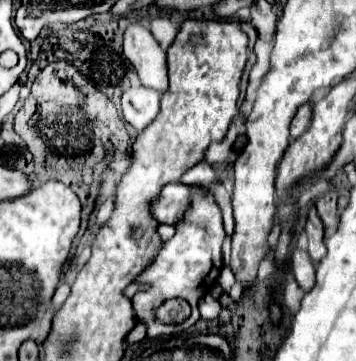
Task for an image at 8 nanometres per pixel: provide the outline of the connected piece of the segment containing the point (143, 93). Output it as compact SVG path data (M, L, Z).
M130 85L122 93L122 109L126 105L126 121L136 127L136 131L142 131L158 113L160 105L160 93L144 87L144 85Z

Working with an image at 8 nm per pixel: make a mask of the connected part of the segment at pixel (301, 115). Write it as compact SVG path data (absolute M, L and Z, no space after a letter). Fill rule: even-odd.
M312 103L300 105L300 109L296 111L296 115L294 115L292 123L290 123L290 137L298 139L308 129L310 119L312 119Z

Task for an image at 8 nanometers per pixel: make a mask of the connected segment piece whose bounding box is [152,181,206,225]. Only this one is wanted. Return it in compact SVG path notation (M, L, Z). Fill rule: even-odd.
M180 181L168 183L160 193L160 199L156 199L152 205L154 217L160 223L176 225L184 217L184 211L188 209L192 193L198 189L206 189L206 187L204 185L184 185Z

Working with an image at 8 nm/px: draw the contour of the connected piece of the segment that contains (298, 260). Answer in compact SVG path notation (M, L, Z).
M300 249L292 251L292 273L294 273L298 285L304 291L310 291L314 287L314 283L316 283L316 267L310 261L308 253L304 253Z

